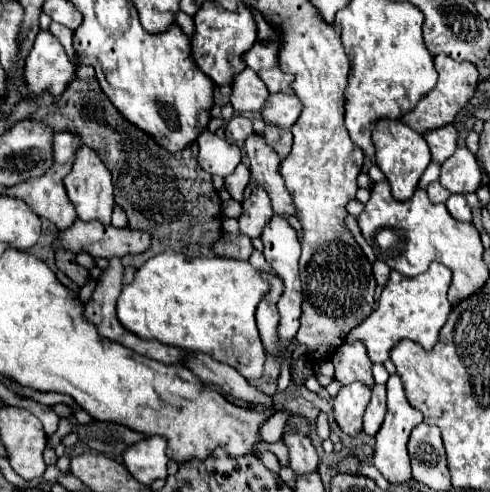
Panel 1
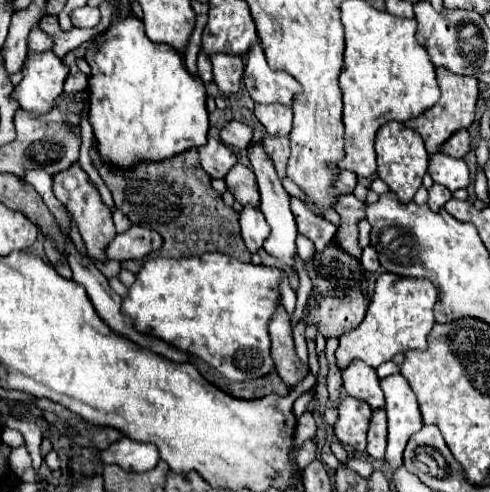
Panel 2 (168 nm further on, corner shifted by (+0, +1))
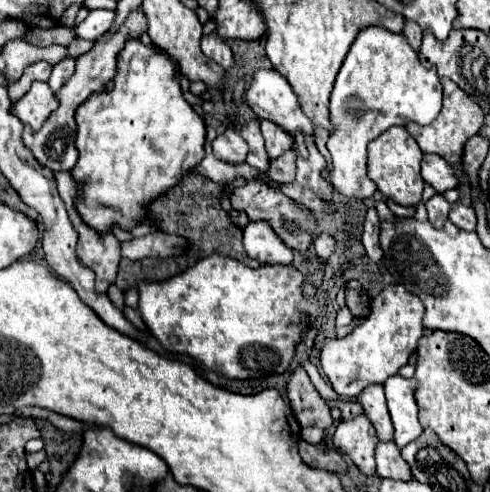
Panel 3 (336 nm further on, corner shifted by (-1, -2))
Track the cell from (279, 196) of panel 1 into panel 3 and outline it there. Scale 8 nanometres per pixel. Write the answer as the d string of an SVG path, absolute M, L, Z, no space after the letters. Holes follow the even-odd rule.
M319 234L319 236L315 238L313 246L315 246L317 256L319 256L323 262L327 262L329 256L337 250L337 240L335 240L333 236L329 236L329 234Z

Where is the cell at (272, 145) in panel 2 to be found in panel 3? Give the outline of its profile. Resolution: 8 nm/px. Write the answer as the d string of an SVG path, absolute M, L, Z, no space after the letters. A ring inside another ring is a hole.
M287 150L283 156L271 162L267 176L279 184L289 184L295 180L295 154L293 150Z

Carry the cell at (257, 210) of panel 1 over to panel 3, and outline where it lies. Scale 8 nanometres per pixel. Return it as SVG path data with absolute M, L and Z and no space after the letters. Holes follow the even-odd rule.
M251 222L243 230L243 244L247 254L261 264L291 264L293 252L279 242L279 236L267 226L267 222Z

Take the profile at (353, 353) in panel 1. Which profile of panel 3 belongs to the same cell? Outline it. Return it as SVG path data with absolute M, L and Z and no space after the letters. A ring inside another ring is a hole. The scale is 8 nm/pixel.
M369 386L365 394L357 398L365 410L365 416L373 422L377 436L381 442L391 442L393 440L393 424L389 418L389 410L385 404L385 394L383 386Z

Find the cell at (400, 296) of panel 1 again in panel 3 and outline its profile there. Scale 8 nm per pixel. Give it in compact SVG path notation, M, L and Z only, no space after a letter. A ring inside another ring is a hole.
M391 284L373 298L371 316L365 318L361 326L357 326L349 336L333 338L321 346L321 370L337 394L357 398L367 386L383 384L389 376L395 376L417 350L421 336L423 302L409 294L401 284Z

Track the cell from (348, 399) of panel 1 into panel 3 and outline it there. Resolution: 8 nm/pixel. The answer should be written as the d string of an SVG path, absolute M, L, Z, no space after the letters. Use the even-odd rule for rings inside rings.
M365 414L339 422L333 434L335 448L347 454L355 462L355 466L367 476L375 474L377 442L379 438L375 438L375 428L371 426L371 420Z

